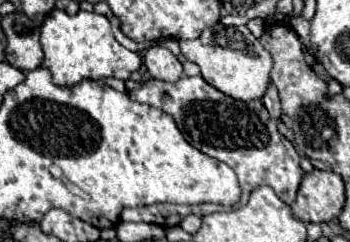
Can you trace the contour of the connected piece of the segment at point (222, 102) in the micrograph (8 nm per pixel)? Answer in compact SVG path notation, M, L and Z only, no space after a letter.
M182 76L178 82L162 82L162 80L148 80L142 88L130 90L128 96L140 104L148 104L160 108L176 120L178 130L202 154L216 158L228 164L234 172L238 172L242 198L240 206L248 202L248 196L258 186L270 186L276 196L292 204L302 182L302 168L300 168L300 154L280 132L276 120L268 114L260 100L234 100L214 86L210 86L202 76Z

